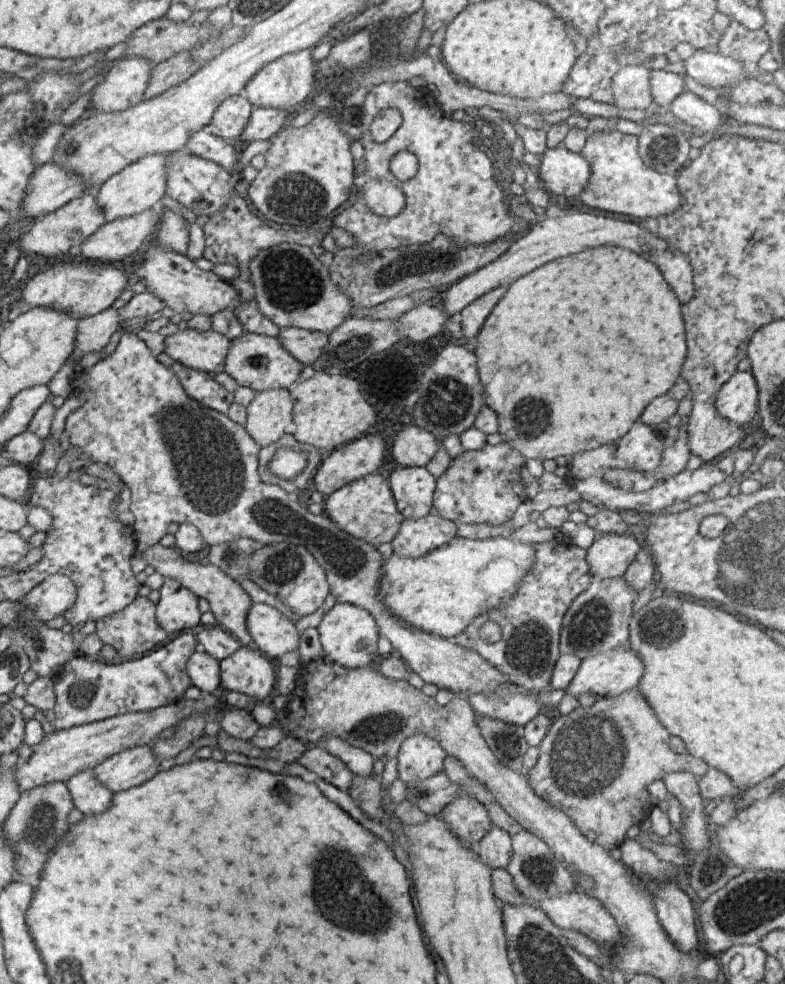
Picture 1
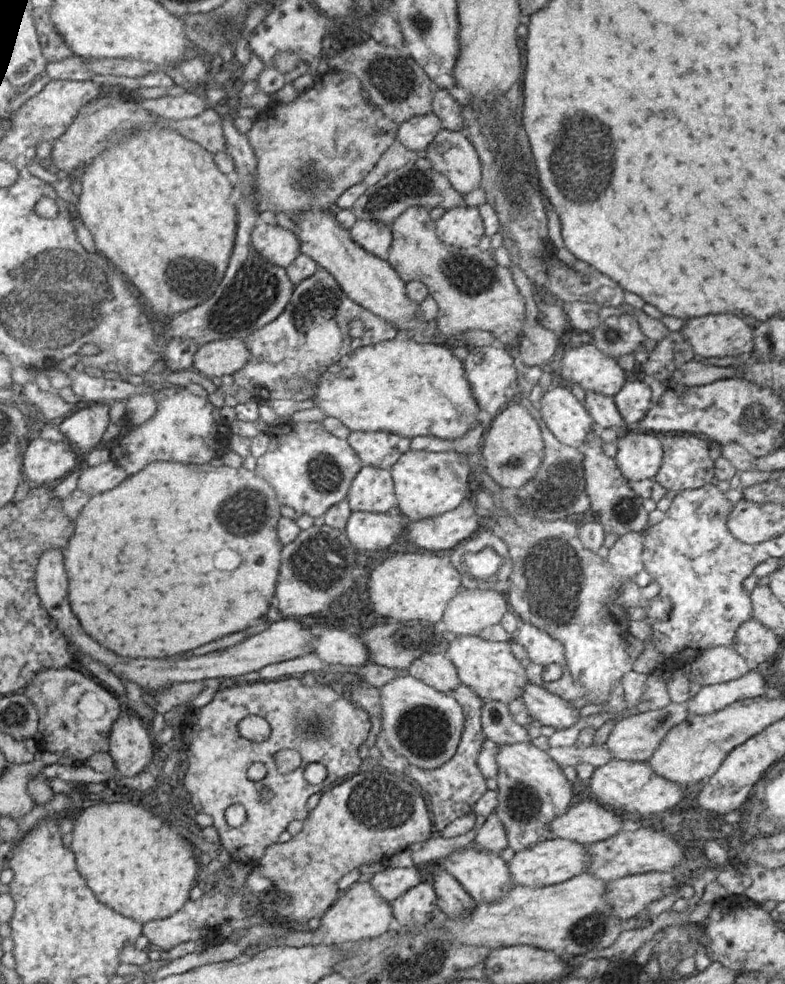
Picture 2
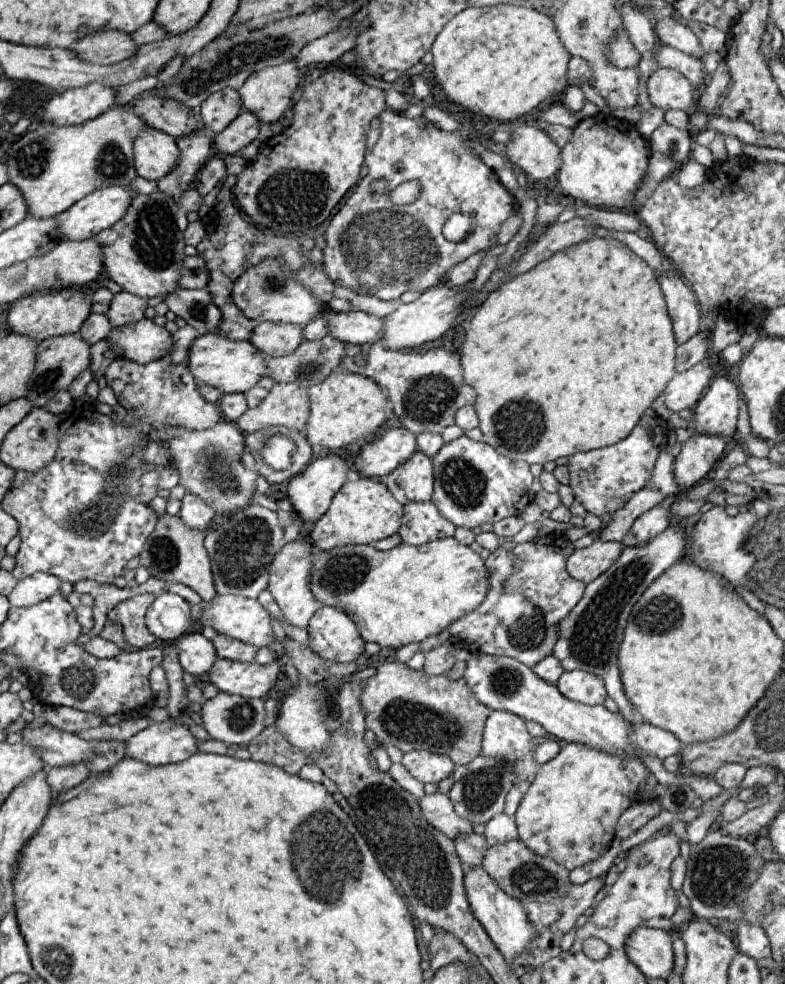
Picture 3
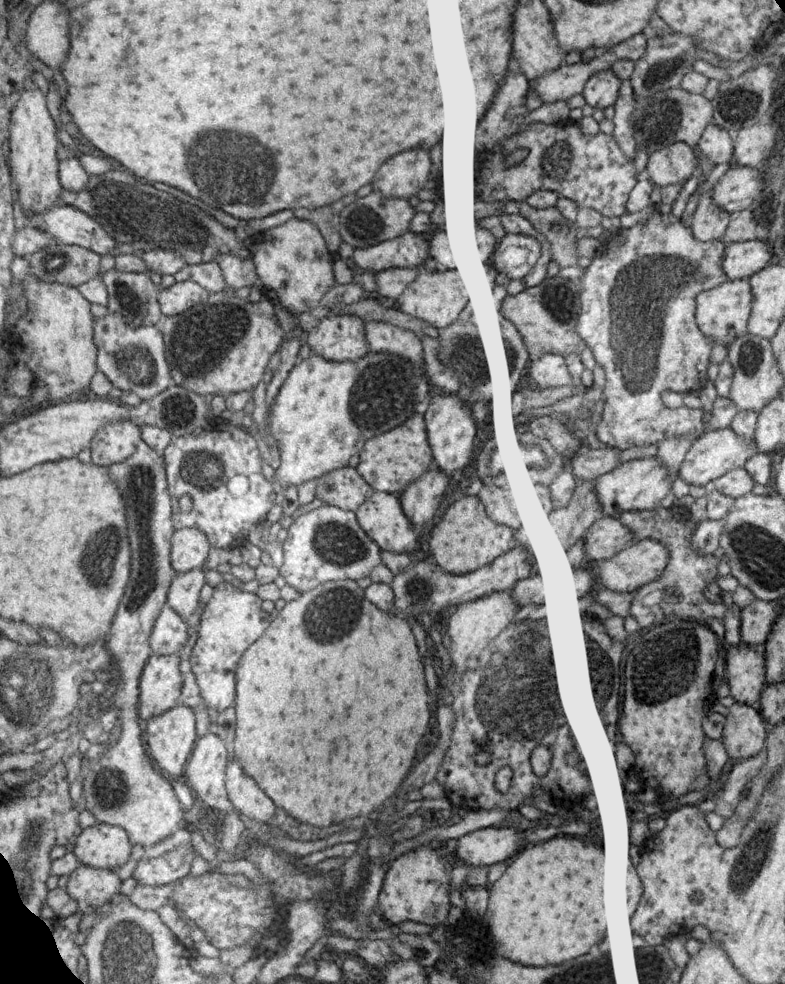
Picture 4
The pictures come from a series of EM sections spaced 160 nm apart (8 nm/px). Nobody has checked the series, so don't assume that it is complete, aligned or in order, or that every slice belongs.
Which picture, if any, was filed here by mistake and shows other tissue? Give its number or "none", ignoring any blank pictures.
none

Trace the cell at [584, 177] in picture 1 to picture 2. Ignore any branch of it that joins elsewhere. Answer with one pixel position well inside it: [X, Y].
[131, 744]

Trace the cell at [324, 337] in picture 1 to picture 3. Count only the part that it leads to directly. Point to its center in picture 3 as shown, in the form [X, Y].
[275, 339]

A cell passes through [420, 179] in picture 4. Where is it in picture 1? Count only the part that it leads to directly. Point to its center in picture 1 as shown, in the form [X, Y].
[138, 765]

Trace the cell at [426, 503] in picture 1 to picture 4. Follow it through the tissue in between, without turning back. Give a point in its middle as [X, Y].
[381, 517]

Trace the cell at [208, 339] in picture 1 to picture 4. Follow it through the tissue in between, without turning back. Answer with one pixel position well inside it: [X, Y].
[714, 453]

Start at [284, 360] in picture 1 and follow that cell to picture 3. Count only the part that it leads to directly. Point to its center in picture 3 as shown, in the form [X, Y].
[234, 367]

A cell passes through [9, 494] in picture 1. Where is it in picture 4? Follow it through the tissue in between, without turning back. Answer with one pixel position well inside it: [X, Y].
[743, 260]

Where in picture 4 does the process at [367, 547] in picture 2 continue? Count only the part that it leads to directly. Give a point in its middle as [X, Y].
[419, 501]

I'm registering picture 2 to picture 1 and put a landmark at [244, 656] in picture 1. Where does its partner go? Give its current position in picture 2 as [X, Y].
[589, 391]

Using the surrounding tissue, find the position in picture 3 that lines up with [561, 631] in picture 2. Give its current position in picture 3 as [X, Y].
[186, 422]

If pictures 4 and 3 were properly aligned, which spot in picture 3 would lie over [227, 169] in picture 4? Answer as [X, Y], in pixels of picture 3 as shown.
[325, 845]

